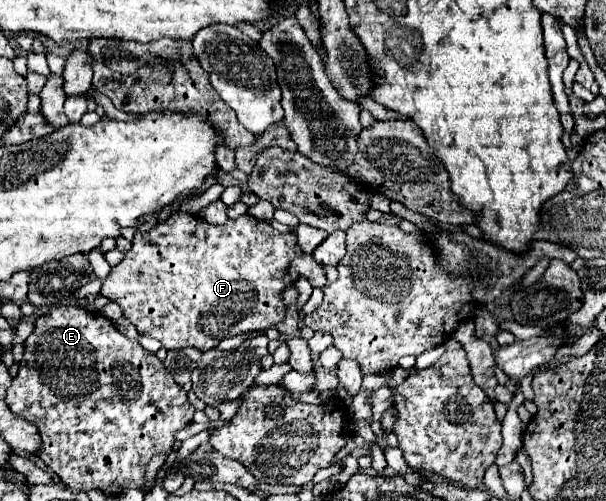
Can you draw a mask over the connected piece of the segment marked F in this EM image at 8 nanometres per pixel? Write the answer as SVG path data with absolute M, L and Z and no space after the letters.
M178 212L152 230L136 230L132 248L124 254L124 260L112 268L100 292L122 306L124 316L140 334L160 340L166 350L194 346L206 352L224 338L278 324L284 318L280 292L298 276L306 276L314 288L324 288L326 284L322 266L298 248L292 232L280 234L266 220L248 214L214 226L200 216Z

